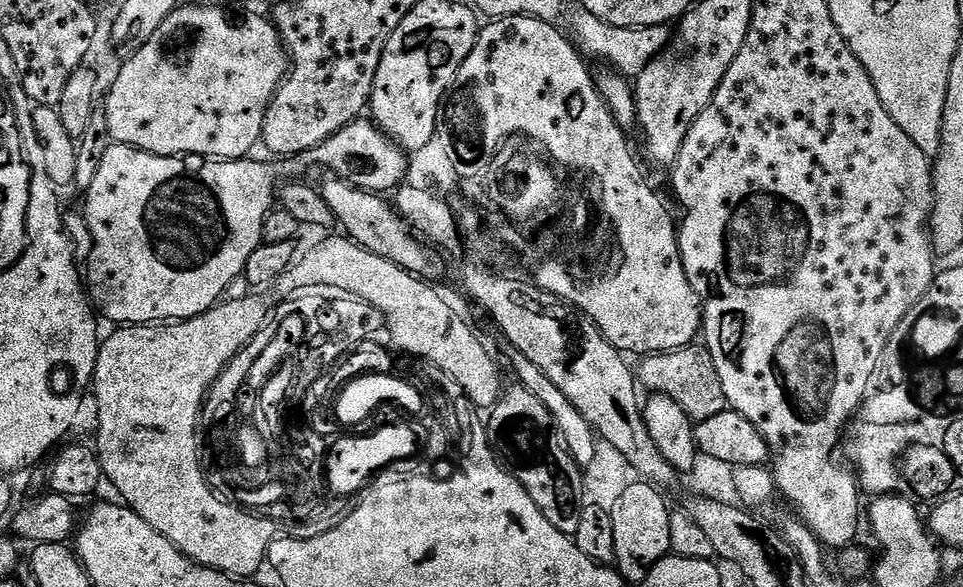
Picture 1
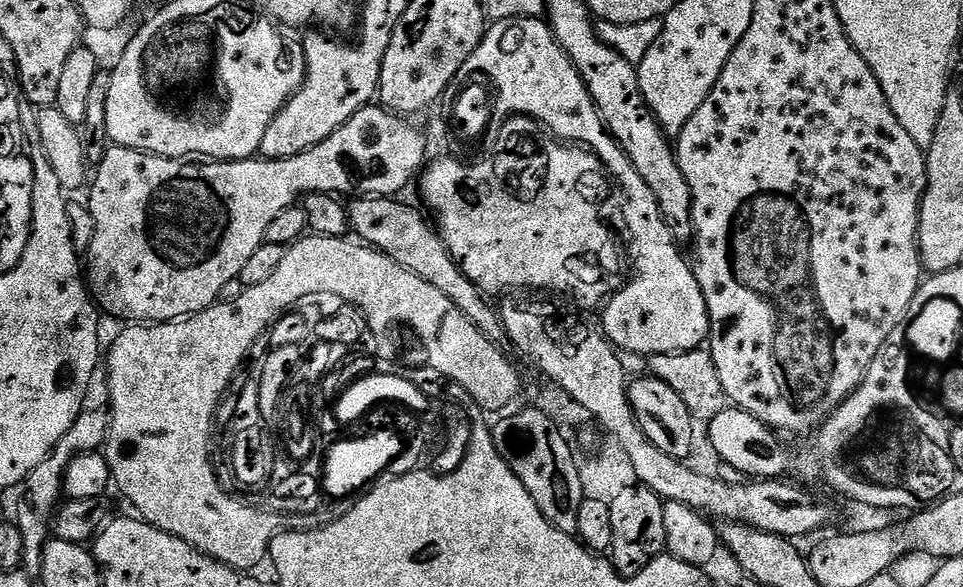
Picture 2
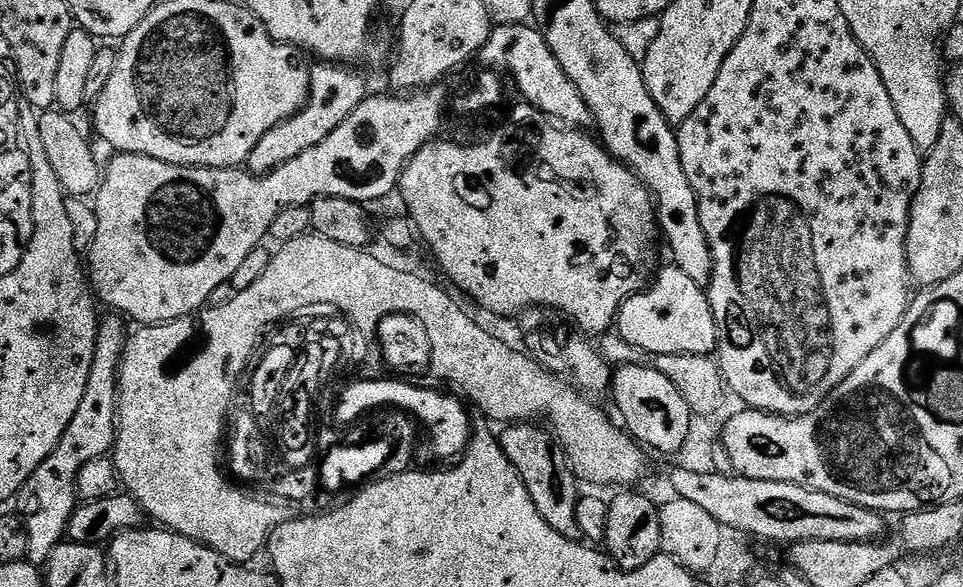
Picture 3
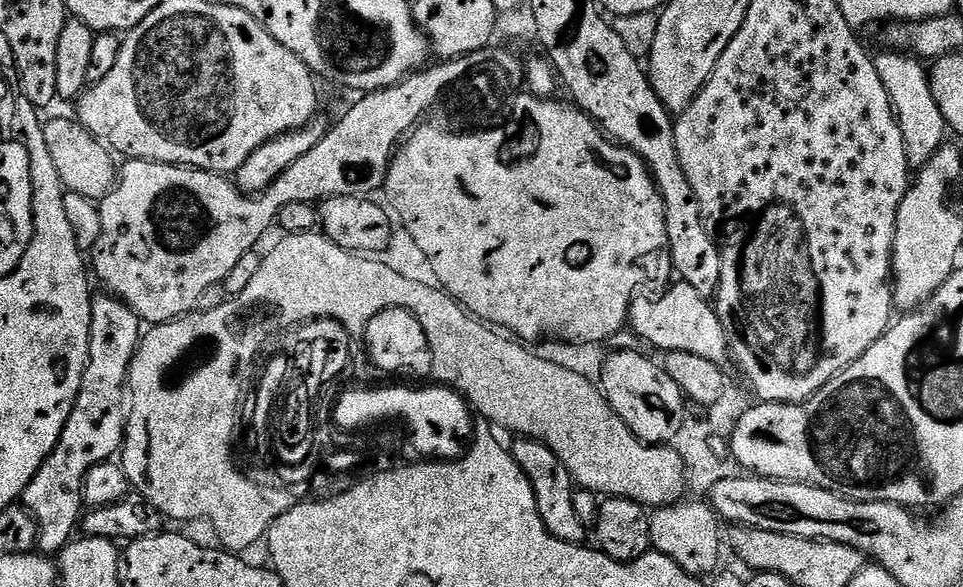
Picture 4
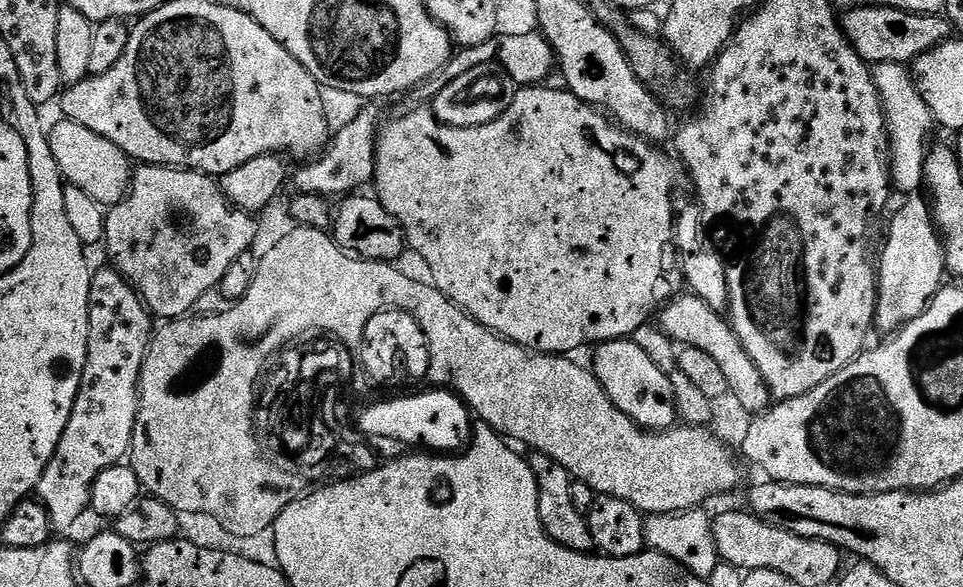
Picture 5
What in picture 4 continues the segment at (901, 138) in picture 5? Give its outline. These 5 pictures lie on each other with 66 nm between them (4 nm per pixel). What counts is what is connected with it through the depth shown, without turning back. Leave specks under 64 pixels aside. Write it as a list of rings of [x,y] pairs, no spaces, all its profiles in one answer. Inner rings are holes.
[[[891,50],[881,53],[881,56],[875,57],[878,78],[882,78],[882,86],[886,86],[896,121],[900,123],[908,163],[913,169],[919,170],[946,143],[946,125],[942,110],[938,110],[938,102],[934,102],[934,94],[930,90],[929,69],[917,57]]]

